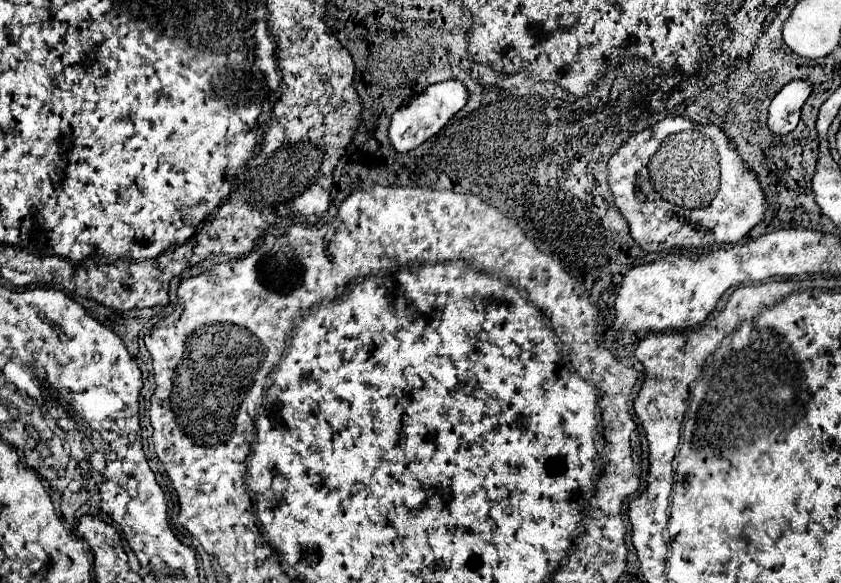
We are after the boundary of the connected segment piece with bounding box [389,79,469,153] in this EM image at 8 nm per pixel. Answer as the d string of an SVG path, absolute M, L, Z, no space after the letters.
M449 79L449 81L441 81L441 83L435 83L435 85L429 85L417 99L409 101L407 105L399 107L393 113L391 127L389 127L389 139L391 139L393 147L397 151L401 151L401 153L407 153L407 151L419 147L429 137L439 133L449 123L449 119L465 107L467 99L469 99L469 91L461 81Z

